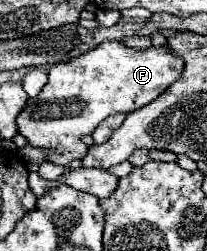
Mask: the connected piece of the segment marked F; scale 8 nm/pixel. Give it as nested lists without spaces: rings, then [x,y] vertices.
[[[107,40],[87,54],[49,68],[47,84],[37,98],[29,98],[25,110],[21,110],[17,132],[29,146],[47,150],[47,162],[69,166],[73,160],[82,160],[87,153],[87,147],[81,142],[83,134],[91,134],[111,114],[129,114],[153,102],[181,76],[181,70],[181,58],[171,54],[167,46],[133,50],[123,42]]]

